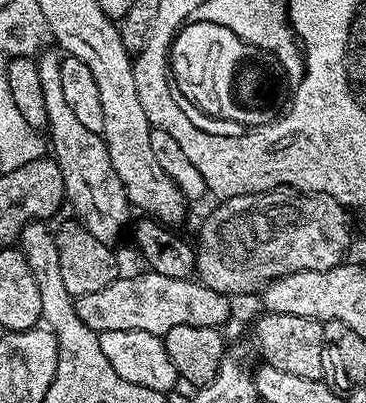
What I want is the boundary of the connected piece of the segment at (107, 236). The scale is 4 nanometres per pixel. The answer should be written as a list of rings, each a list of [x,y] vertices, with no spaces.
[[[57,48],[38,53],[36,57],[40,71],[40,83],[44,85],[44,111],[48,111],[48,145],[54,148],[53,160],[60,167],[60,175],[64,175],[66,201],[74,208],[73,216],[100,243],[108,246],[122,233],[122,228],[131,220],[132,206],[126,197],[124,183],[120,183],[120,175],[112,167],[112,159],[108,155],[108,147],[101,133],[88,131],[76,114],[68,108],[64,99],[64,90],[60,80],[60,63],[62,57]]]

